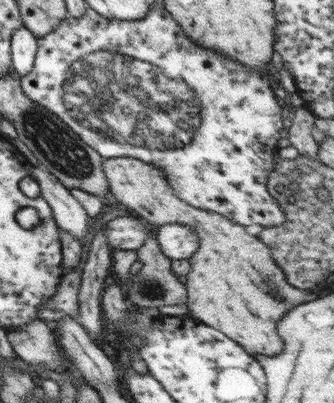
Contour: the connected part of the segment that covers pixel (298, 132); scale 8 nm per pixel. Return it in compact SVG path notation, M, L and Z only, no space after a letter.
M308 110L299 111L298 117L293 119L293 124L289 126L288 140L297 148L301 155L308 156L310 159L318 158L318 142L313 139L311 129L314 126L315 117Z

